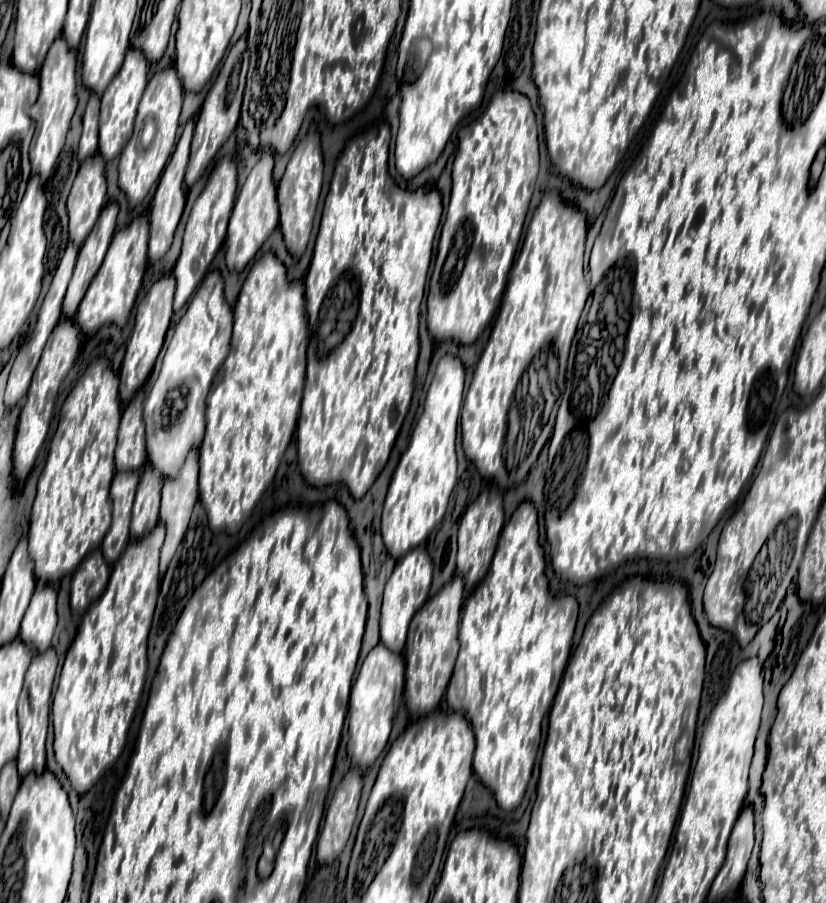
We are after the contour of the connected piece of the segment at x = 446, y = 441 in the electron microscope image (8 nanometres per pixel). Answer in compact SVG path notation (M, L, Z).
M444 355L436 367L428 387L424 411L416 423L408 449L402 453L392 475L388 495L382 509L382 539L388 553L400 559L410 549L428 539L432 529L442 521L452 489L458 481L456 473L456 427L464 397L464 367L458 357Z

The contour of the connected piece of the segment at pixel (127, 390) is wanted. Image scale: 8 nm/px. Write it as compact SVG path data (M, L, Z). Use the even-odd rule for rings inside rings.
M164 275L162 279L158 279L156 283L150 285L150 289L146 291L146 297L138 303L134 329L128 339L126 355L124 355L124 361L120 367L120 397L124 403L128 403L134 397L134 393L140 389L140 385L146 381L146 377L150 375L150 371L154 367L154 361L160 353L166 329L172 319L172 297L174 297L174 277Z

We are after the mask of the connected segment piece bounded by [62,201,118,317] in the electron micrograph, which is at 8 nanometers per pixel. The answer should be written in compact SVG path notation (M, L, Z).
M110 201L100 213L100 223L96 223L96 231L92 231L92 235L88 235L88 239L84 241L84 247L80 247L74 275L68 285L64 305L62 305L64 317L74 317L78 303L82 301L92 277L100 269L106 249L110 245L112 233L116 229L116 217L118 217L118 203Z

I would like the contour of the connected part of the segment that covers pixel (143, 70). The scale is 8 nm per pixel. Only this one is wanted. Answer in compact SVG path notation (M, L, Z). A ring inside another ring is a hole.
M130 47L126 51L124 63L120 71L114 75L114 79L108 83L106 91L102 93L102 107L100 107L100 153L106 161L120 155L124 145L128 143L134 127L136 107L140 103L140 97L144 93L148 81L148 59L144 59L144 53L140 49Z

